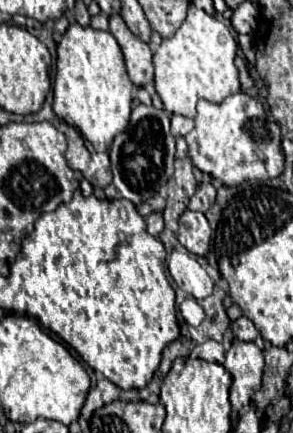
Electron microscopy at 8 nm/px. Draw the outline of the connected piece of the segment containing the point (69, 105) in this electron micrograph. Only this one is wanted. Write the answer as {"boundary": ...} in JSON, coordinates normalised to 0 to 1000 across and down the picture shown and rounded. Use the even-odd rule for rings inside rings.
{"boundary":[[[242,55],[195,106],[195,171],[181,189],[181,259],[263,291],[331,351],[358,351],[386,319],[440,286],[454,189],[433,176],[413,111],[379,74]]]}

